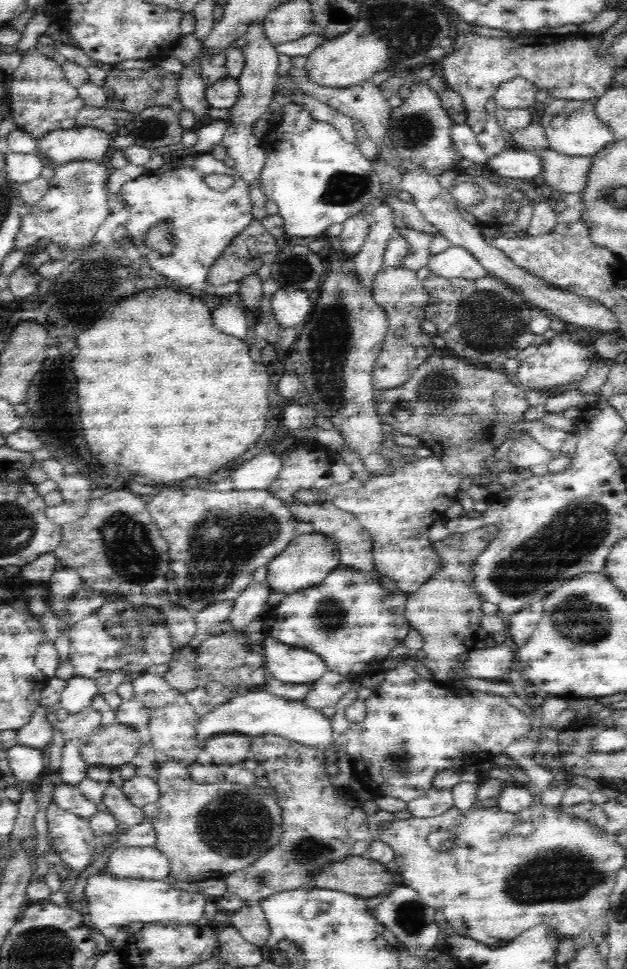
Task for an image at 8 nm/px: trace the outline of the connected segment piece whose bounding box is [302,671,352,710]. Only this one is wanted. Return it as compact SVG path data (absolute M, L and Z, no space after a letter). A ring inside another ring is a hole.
M325 672L309 690L309 693L303 698L303 703L314 710L322 710L324 706L333 706L342 698L344 692L351 689L345 675L337 672Z

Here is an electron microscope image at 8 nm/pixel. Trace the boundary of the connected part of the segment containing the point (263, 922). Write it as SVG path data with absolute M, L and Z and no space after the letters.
M244 905L231 916L233 927L250 944L260 948L269 938L269 924L261 905Z

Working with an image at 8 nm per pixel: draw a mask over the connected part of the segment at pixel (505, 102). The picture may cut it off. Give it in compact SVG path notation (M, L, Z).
M516 77L505 82L493 96L496 108L529 109L535 106L536 87L524 79Z

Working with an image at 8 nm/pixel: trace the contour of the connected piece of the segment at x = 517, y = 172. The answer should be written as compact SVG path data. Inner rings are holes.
M510 146L497 157L488 159L486 163L506 178L535 182L534 178L540 179L543 173L543 162L538 153Z

